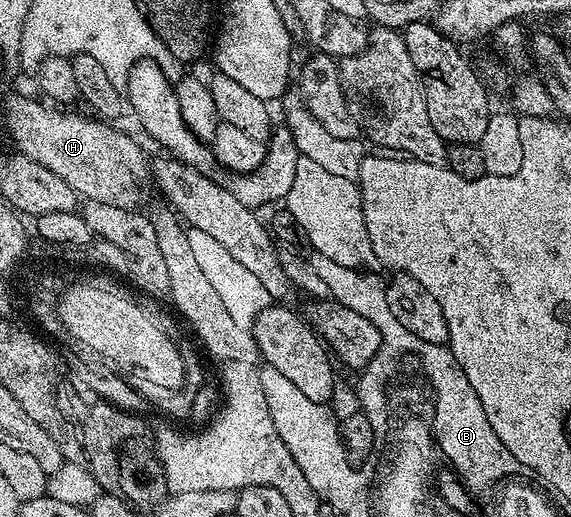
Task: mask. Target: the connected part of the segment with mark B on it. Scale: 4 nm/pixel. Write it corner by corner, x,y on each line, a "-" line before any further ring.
438,345
433,351
429,351
420,347
419,357
422,357
423,365
426,365
427,373
439,391
439,438
451,459
457,463
457,469
461,469
471,483
485,483
487,479
493,479
495,475
507,471
507,467
511,465
509,456
507,459
493,459
493,455
503,455
507,449
504,445
495,445
498,437
495,433
489,433
485,407
481,407
481,399
477,399
477,391
469,387
469,379
465,379
450,348

